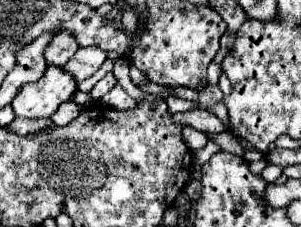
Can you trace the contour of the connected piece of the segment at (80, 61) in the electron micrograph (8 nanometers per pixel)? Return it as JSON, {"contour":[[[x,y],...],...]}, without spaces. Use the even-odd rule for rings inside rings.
{"contour":[[[93,46],[79,48],[75,56],[63,66],[63,70],[71,72],[77,82],[83,82],[85,78],[93,76],[105,60],[107,60],[107,52],[101,48],[93,48]]]}

